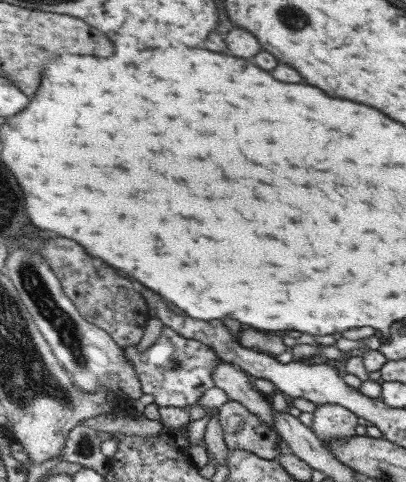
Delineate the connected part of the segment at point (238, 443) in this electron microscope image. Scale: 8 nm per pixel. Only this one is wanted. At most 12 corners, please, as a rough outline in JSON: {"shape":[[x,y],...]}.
{"shape":[[228,399],[218,408],[227,448],[265,460],[280,454],[275,431]]}

